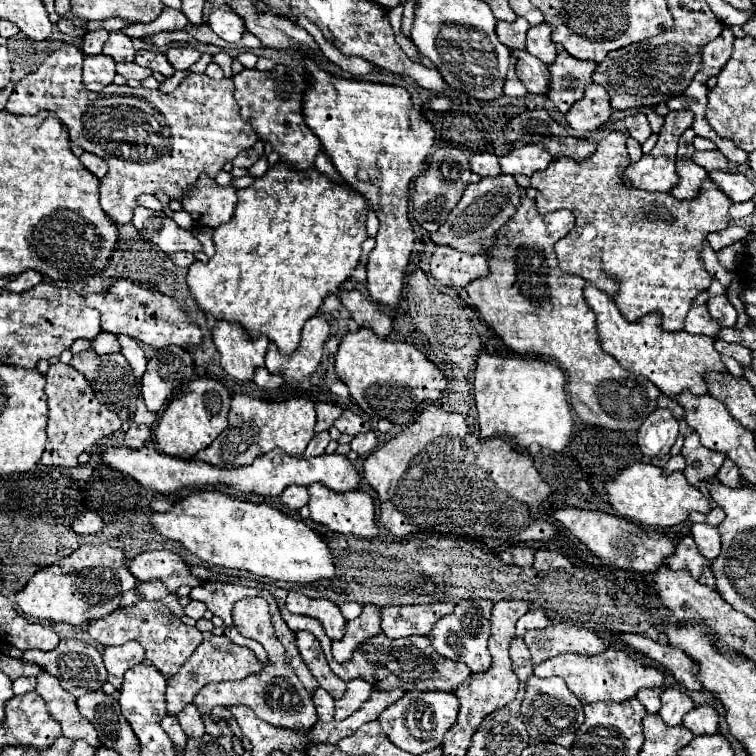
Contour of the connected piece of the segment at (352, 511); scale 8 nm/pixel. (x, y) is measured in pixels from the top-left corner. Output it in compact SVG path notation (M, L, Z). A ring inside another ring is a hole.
M311 484L309 488L309 508L311 508L311 520L327 526L333 532L339 534L353 534L353 536L365 536L373 538L377 536L377 524L373 514L373 498L361 490L349 490L349 492L333 492L325 488L323 484Z

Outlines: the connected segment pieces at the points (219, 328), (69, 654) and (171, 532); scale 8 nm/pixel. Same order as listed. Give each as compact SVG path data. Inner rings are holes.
M215 322L213 342L221 354L221 368L237 380L253 380L257 368L265 366L267 336L249 340L243 328L229 322Z
M65 638L65 640L59 642L57 648L49 650L49 652L43 652L43 650L27 650L23 654L23 660L35 662L41 668L45 668L47 672L51 672L53 676L57 676L59 682L61 682L61 686L67 692L71 692L73 696L81 696L85 692L99 690L105 684L105 680L107 680L107 672L105 672L105 666L103 666L101 652L95 650L91 644L87 644L83 640L77 640L77 638Z
M203 490L177 502L165 514L153 514L151 524L159 534L181 542L189 552L211 566L247 570L255 576L297 584L335 578L333 550L321 534L303 520L285 516L267 504L241 502L221 492Z

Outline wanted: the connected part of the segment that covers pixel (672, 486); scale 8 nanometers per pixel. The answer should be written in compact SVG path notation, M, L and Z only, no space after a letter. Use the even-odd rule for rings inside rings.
M633 464L625 468L615 480L607 484L607 494L619 516L649 528L671 528L685 522L693 510L703 514L709 514L711 510L707 498L695 486L687 484L681 472L665 476L663 470L653 464Z

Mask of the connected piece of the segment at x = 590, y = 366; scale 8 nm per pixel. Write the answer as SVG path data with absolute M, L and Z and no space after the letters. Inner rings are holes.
M521 188L521 204L517 206L517 218L511 218L509 224L499 230L497 246L489 248L489 254L491 254L489 276L485 276L483 280L471 282L467 286L467 294L473 306L481 312L483 320L519 356L549 358L559 362L559 366L567 370L567 376L569 376L567 388L571 394L571 404L583 422L591 426L609 428L609 430L637 430L643 424L643 420L657 408L659 390L647 378L623 370L611 354L603 352L599 344L597 316L583 298L583 288L587 280L579 276L569 276L559 270L553 246L573 226L575 226L575 216L571 210L557 210L541 216L535 208L535 202L529 200L525 196L525 190Z

